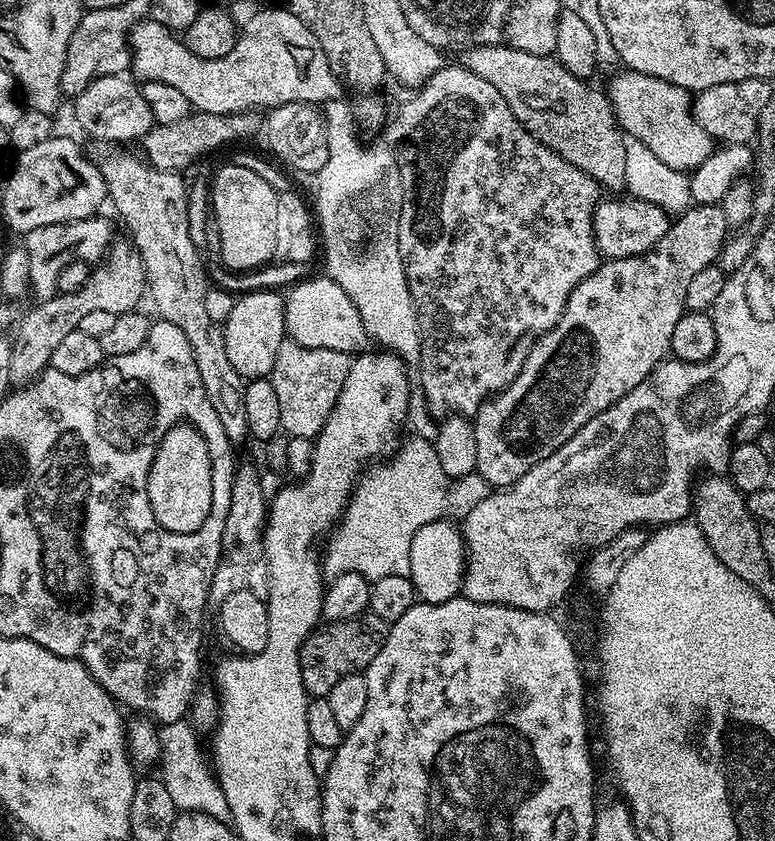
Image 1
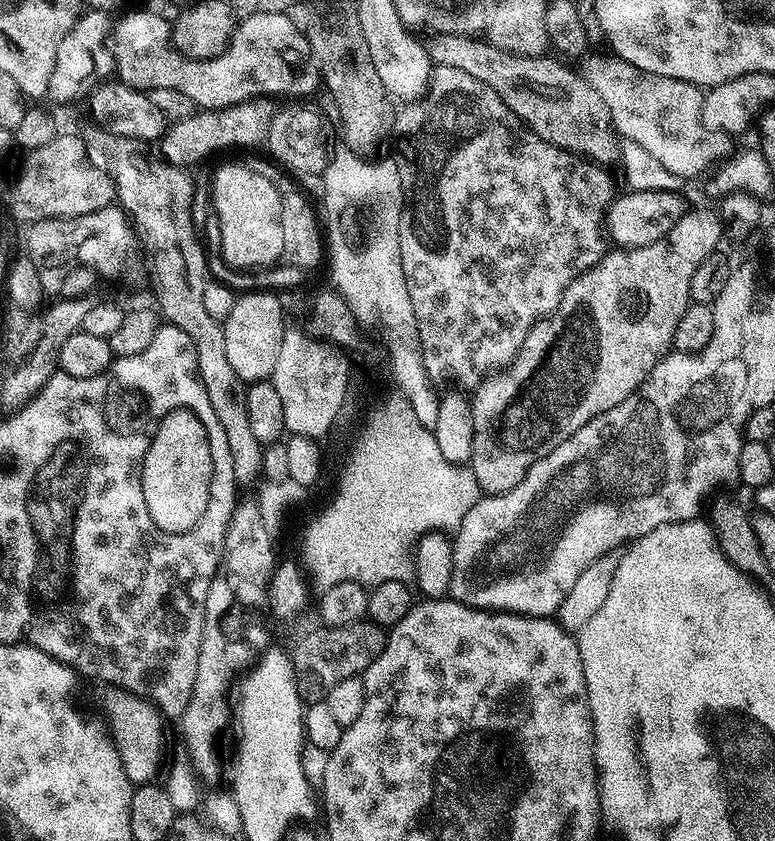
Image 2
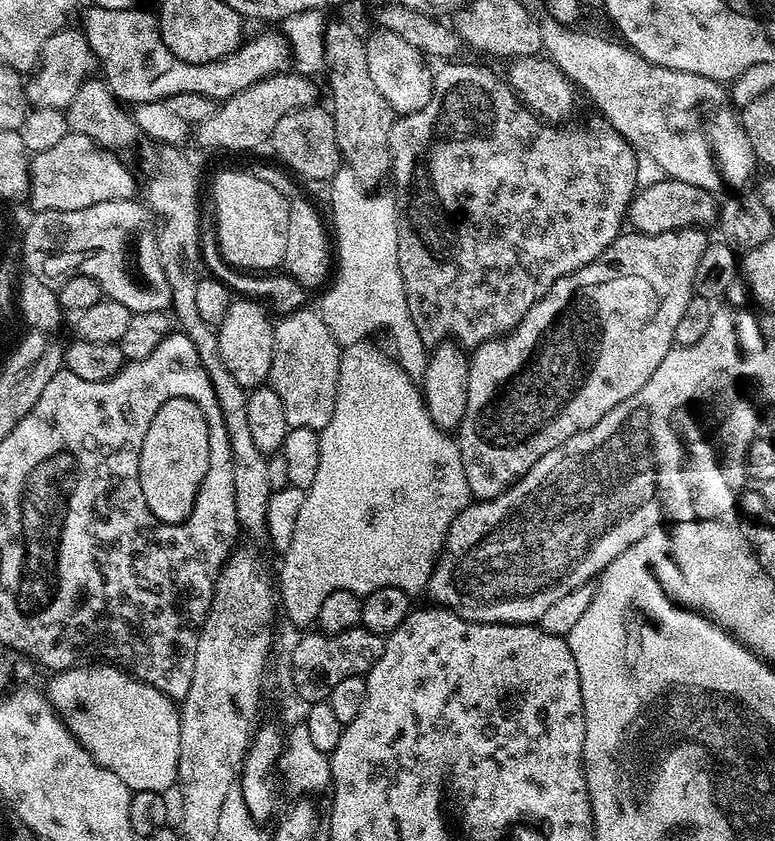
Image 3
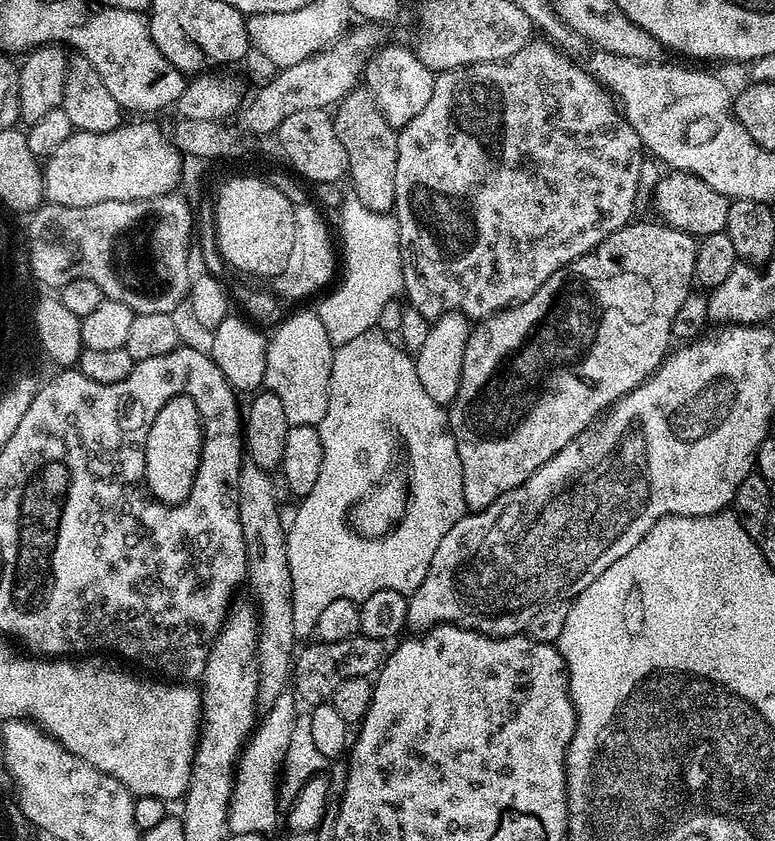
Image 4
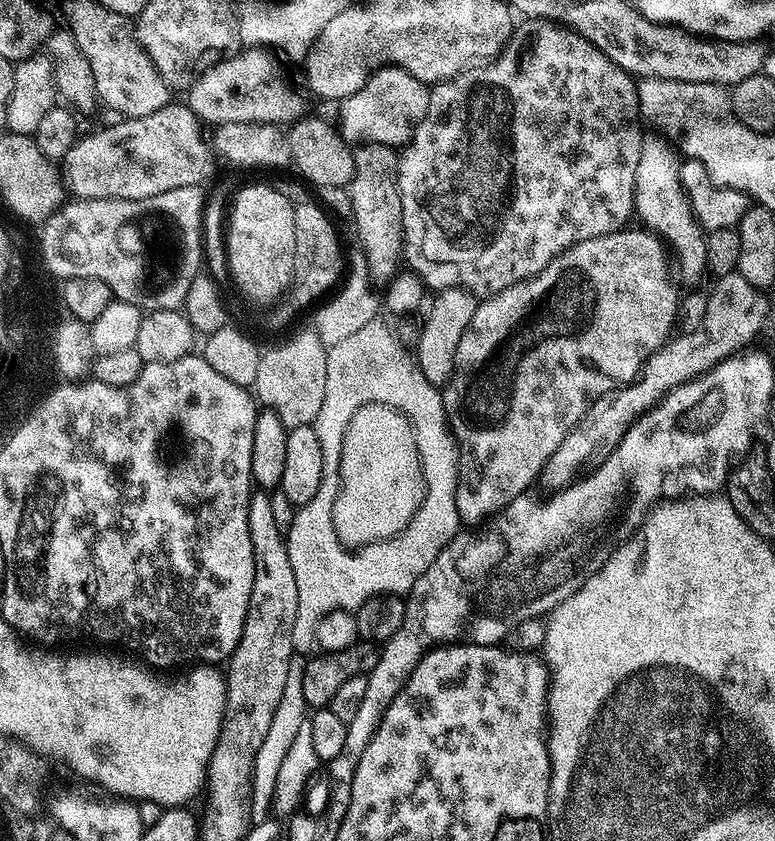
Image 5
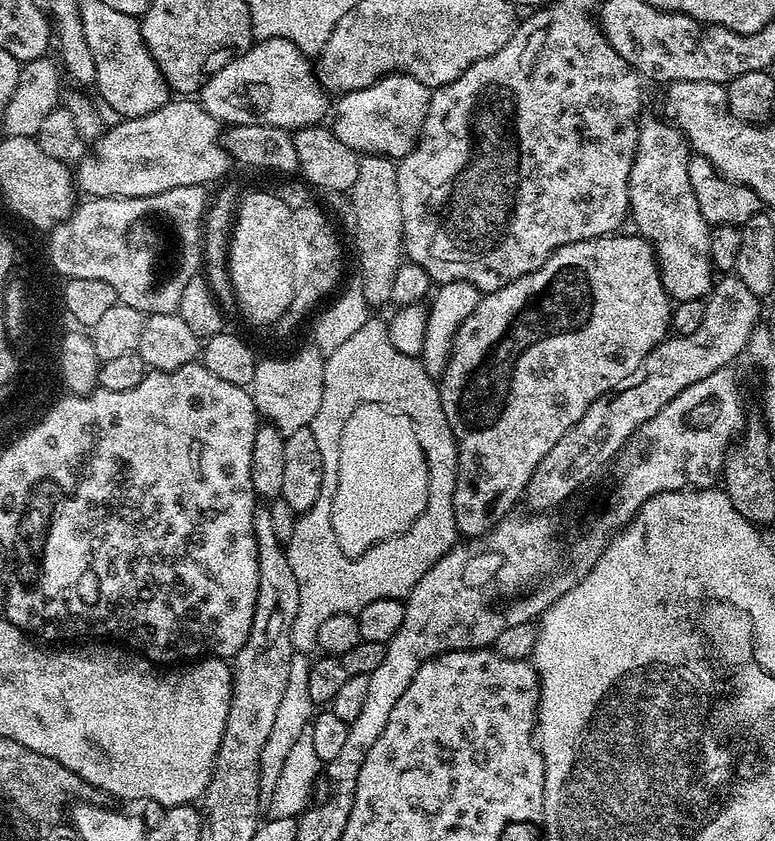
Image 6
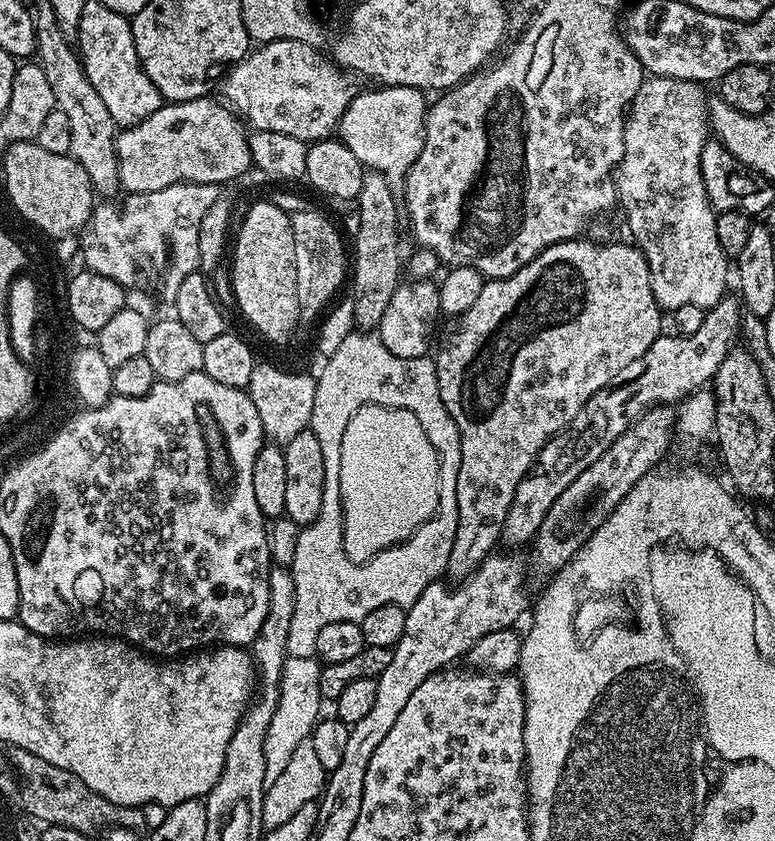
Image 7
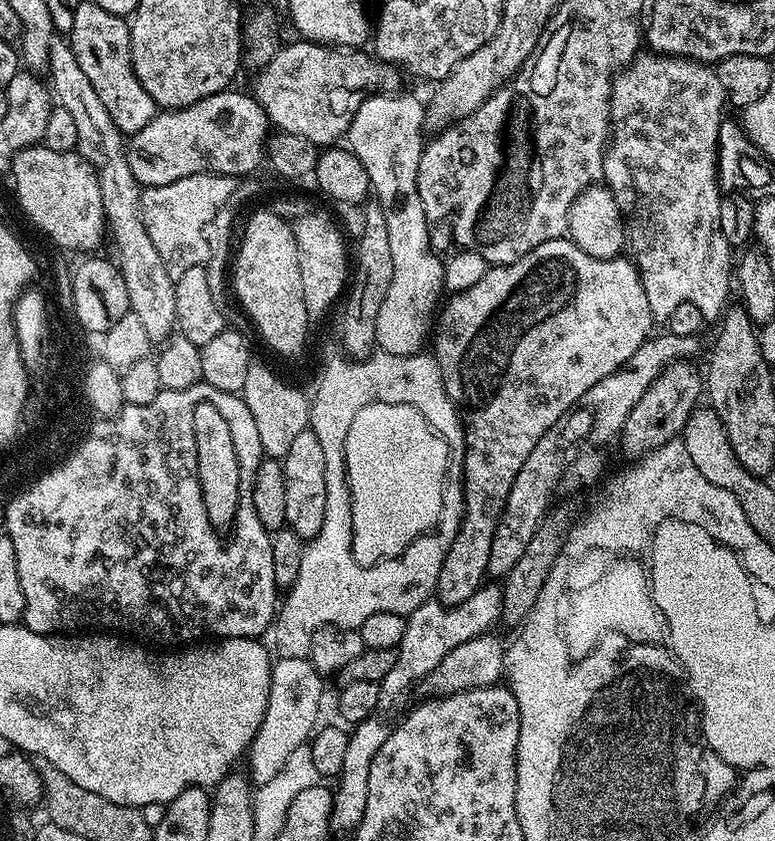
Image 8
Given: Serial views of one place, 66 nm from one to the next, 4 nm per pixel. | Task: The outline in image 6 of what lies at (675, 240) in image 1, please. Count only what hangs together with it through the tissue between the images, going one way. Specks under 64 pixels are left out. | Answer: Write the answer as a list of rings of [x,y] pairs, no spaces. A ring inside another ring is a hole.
[[[613,234],[590,238],[582,242],[567,244],[559,248],[558,251],[552,252],[550,258],[546,258],[546,262],[542,262],[542,266],[538,266],[538,270],[502,286],[496,292],[481,295],[474,314],[470,314],[470,318],[466,318],[466,322],[462,324],[458,334],[453,338],[452,356],[448,359],[446,370],[438,377],[438,387],[442,410],[446,414],[450,430],[456,436],[456,449],[458,450],[458,466],[456,467],[454,498],[452,499],[457,533],[468,538],[484,536],[499,520],[509,515],[515,509],[512,507],[518,502],[521,503],[534,470],[538,470],[542,458],[546,458],[546,454],[550,454],[554,442],[558,442],[558,438],[562,438],[562,434],[566,434],[566,430],[570,430],[579,422],[582,414],[586,414],[586,410],[596,399],[609,395],[625,382],[631,381],[643,369],[644,359],[669,335],[674,301],[660,281],[660,266],[656,263],[656,251],[652,249],[650,241],[644,239],[643,236],[639,234],[624,235]]]

